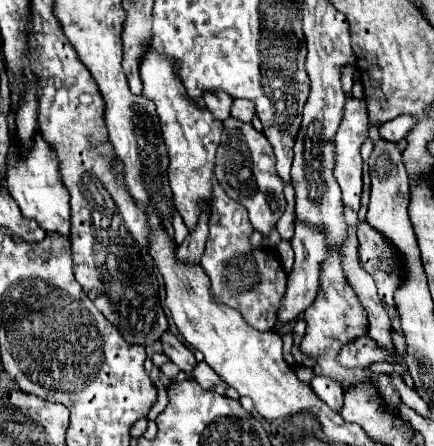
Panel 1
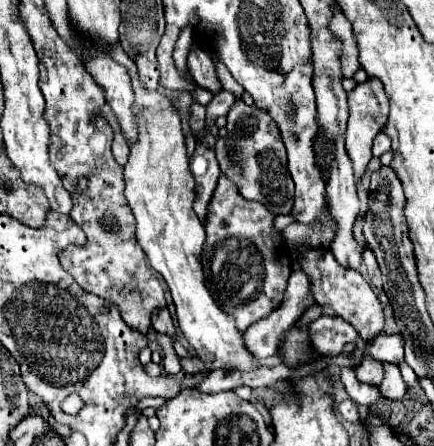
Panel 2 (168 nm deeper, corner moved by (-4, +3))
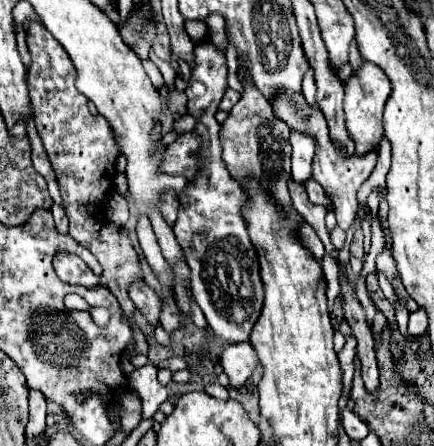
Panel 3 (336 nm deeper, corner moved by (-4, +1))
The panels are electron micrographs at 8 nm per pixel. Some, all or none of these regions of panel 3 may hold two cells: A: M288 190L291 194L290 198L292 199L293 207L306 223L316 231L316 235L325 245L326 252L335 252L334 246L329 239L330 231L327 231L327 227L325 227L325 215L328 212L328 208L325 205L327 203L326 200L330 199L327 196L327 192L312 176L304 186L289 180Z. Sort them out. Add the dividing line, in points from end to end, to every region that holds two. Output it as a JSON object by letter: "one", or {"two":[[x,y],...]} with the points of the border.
{"A":{"two":[[304,186],[307,197],[312,202],[321,204],[324,207]]}}

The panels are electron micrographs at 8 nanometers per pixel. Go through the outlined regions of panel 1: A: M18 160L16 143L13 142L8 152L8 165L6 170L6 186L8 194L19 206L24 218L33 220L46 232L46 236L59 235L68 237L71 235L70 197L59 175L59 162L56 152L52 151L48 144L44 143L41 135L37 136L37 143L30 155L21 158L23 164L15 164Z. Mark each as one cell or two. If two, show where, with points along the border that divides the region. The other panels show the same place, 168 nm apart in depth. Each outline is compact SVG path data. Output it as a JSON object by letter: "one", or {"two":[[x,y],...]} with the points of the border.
{"A":"one"}

